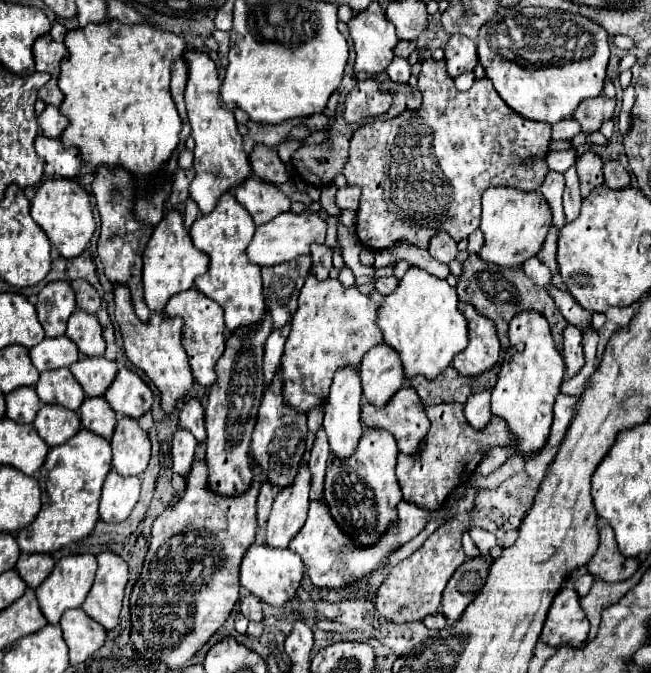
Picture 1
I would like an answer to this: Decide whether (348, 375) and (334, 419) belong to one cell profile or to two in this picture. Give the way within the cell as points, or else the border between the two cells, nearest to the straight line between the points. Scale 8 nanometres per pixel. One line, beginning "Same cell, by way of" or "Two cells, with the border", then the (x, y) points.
Same cell, by way of (340, 397)

